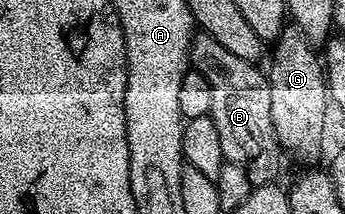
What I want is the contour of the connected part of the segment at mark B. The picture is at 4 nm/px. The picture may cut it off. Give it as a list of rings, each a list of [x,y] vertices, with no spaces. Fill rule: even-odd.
[[[202,32],[196,33],[191,40],[189,62],[194,69],[201,72],[201,76],[205,76],[205,80],[209,80],[209,86],[213,88],[213,108],[209,117],[217,124],[217,136],[221,136],[221,152],[224,159],[241,167],[249,176],[252,187],[274,183],[278,179],[275,177],[279,174],[281,143],[275,134],[275,125],[271,115],[271,83],[268,75],[264,71],[262,74],[256,63],[246,62],[233,56],[229,48],[221,48],[217,40],[213,40],[208,34]]]

